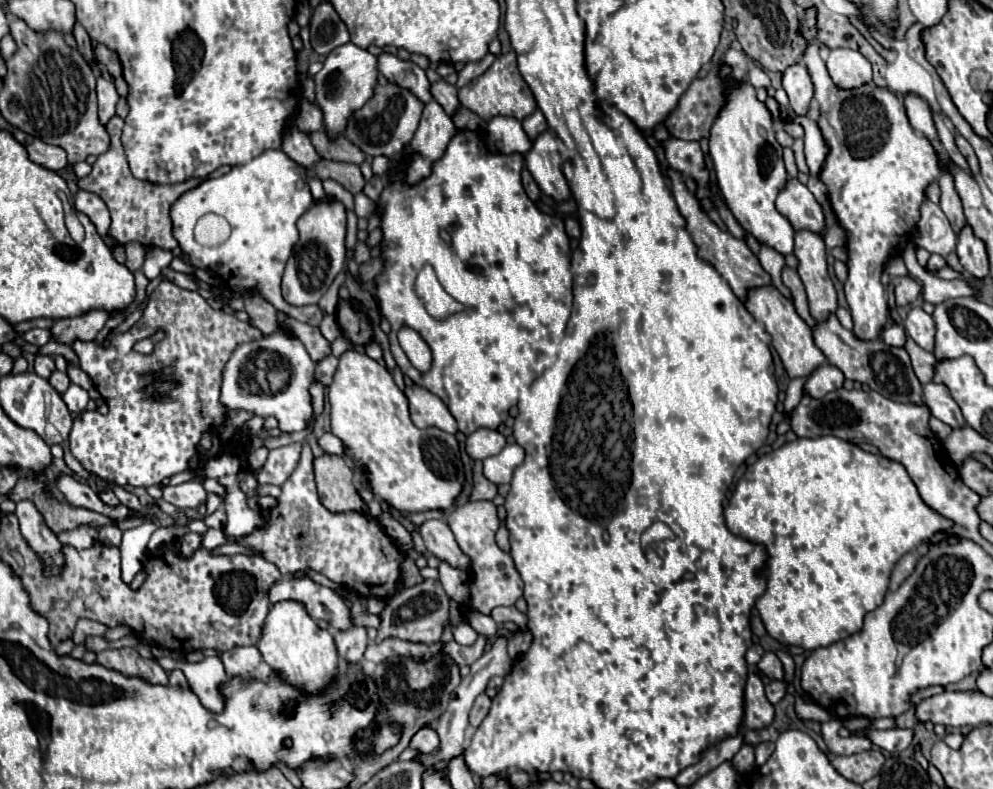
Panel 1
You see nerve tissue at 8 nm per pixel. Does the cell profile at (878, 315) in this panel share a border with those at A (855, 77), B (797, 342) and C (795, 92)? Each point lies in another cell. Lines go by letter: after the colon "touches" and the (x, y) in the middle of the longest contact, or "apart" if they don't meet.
A: touches (838, 85)
B: apart
C: touches (809, 76)

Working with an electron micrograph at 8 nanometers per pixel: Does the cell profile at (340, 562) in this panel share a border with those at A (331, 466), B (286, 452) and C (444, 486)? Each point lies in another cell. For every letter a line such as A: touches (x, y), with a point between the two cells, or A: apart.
A: touches (320, 500)
B: touches (296, 466)
C: apart

